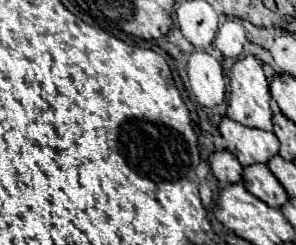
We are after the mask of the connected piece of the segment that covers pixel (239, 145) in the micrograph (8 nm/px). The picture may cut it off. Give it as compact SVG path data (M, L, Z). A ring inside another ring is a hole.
M228 116L220 120L218 130L228 142L228 150L238 158L242 166L250 166L256 162L266 164L268 158L278 154L278 138L274 136L274 132L242 126Z

